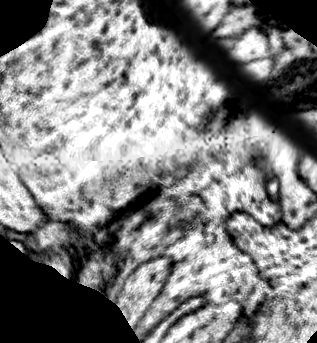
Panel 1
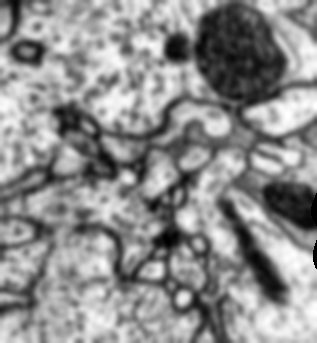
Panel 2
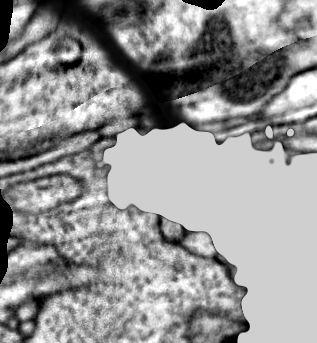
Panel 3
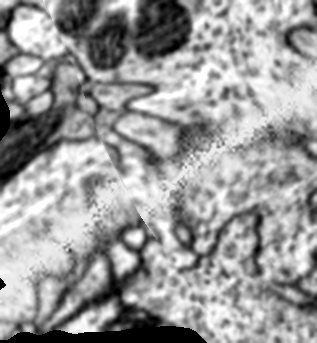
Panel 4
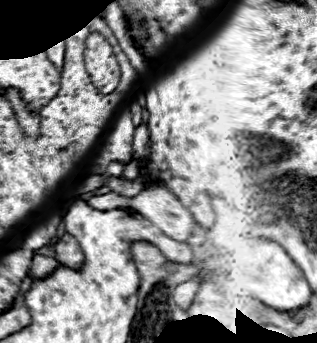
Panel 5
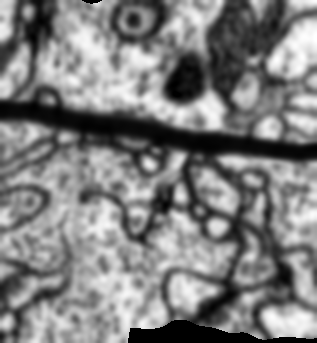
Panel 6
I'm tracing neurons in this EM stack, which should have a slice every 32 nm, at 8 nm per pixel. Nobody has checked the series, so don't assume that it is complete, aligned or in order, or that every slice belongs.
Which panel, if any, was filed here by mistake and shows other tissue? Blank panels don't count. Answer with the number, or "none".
none

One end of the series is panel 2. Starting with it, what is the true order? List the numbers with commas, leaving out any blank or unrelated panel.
2, 6, 3, 5, 4, 1

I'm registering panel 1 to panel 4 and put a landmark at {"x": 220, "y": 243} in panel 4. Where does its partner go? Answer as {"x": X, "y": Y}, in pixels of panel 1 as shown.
{"x": 257, "y": 225}

